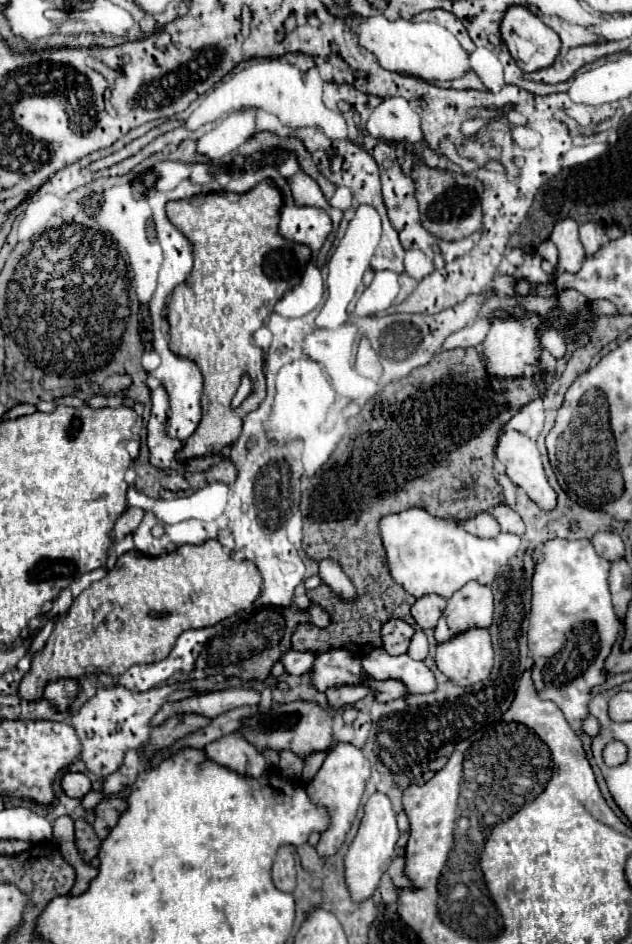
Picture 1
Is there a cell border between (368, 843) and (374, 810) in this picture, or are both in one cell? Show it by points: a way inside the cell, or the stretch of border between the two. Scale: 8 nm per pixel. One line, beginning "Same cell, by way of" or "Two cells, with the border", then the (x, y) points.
Same cell, by way of (374, 827)

